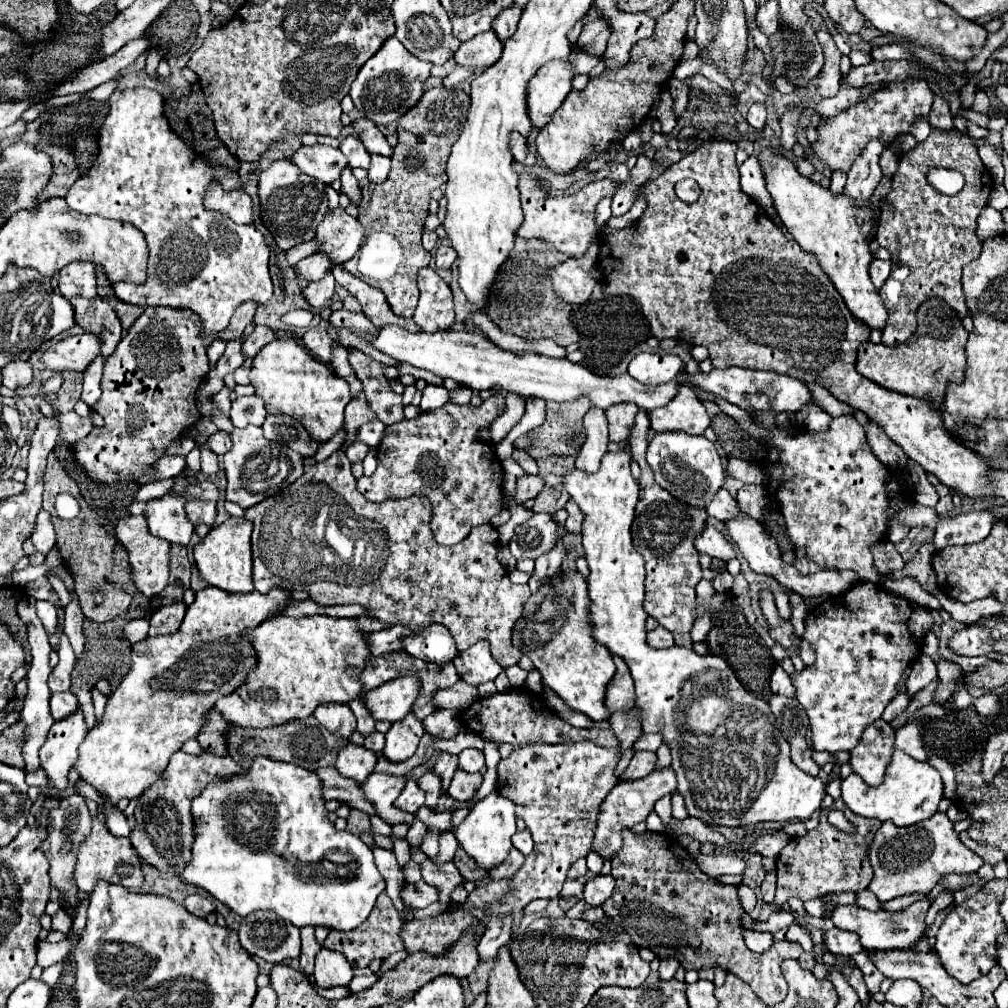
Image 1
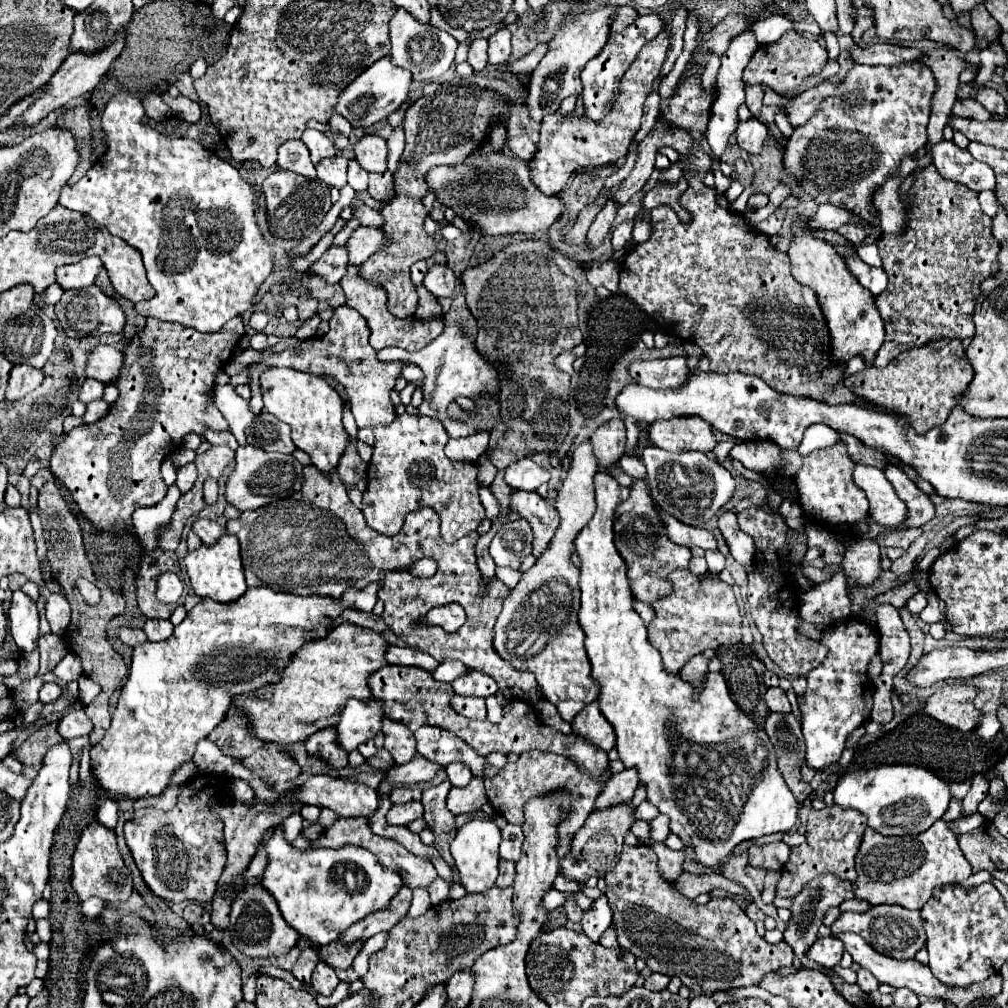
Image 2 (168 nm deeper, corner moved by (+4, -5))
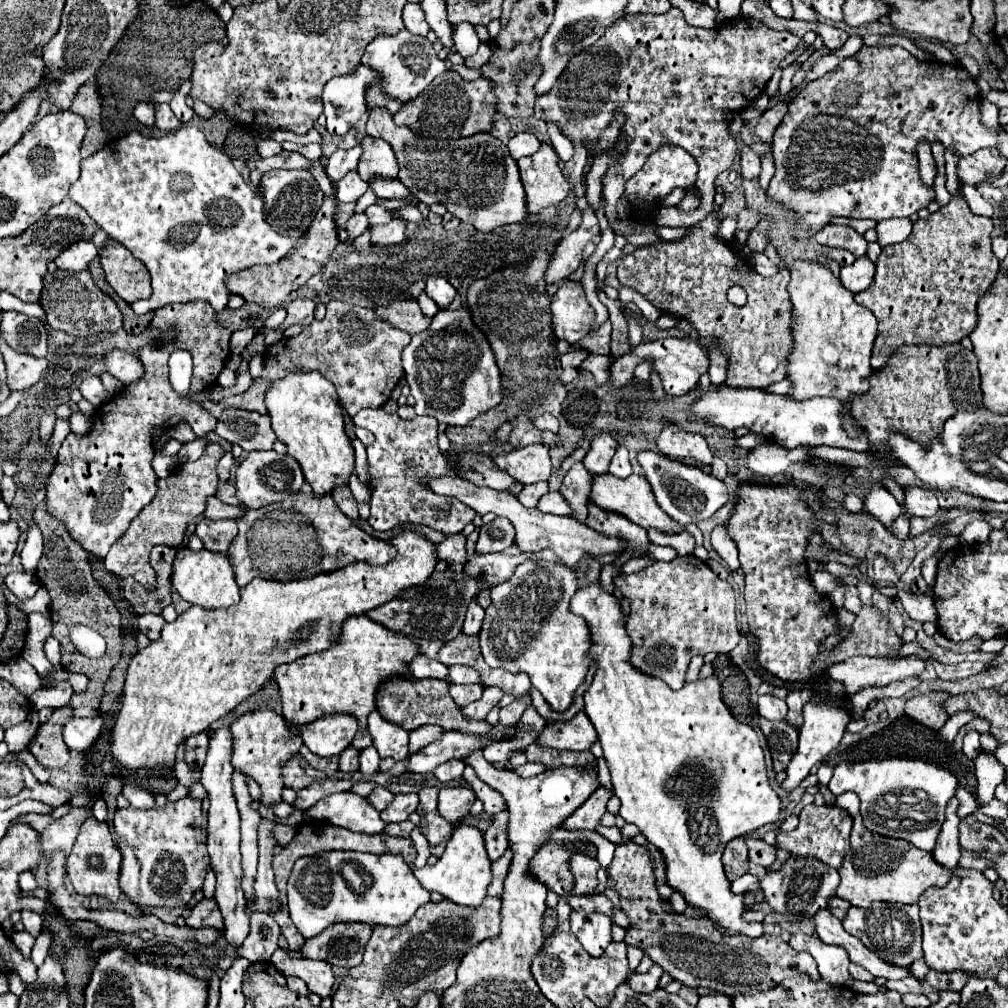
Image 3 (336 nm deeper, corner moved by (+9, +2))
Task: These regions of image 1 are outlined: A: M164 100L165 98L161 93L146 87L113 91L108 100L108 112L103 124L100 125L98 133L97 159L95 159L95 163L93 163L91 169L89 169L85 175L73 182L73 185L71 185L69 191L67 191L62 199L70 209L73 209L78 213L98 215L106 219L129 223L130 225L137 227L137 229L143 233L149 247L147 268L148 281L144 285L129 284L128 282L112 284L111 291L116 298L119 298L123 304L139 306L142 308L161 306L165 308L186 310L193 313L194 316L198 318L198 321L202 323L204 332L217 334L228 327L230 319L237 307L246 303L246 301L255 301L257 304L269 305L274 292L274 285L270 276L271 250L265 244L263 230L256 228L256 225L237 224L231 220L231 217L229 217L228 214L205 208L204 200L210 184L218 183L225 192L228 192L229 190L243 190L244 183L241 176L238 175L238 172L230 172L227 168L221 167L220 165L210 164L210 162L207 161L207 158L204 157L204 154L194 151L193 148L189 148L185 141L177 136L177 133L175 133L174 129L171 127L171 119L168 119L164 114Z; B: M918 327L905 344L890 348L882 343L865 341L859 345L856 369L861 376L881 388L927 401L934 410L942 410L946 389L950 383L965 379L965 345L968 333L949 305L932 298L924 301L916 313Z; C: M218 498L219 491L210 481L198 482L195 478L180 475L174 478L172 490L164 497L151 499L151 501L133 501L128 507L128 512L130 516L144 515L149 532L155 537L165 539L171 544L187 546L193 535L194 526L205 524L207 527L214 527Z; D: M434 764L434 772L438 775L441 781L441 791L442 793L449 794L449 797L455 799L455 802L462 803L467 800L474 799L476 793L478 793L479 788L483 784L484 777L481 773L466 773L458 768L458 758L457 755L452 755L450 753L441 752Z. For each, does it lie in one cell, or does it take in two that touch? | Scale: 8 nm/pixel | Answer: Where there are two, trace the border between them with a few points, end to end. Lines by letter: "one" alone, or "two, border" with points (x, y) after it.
A: one
B: one
C: two, border (171, 491), (181, 491), (183, 493), (186, 516), (194, 525)
D: two, border (457, 767), (448, 784), (447, 792)

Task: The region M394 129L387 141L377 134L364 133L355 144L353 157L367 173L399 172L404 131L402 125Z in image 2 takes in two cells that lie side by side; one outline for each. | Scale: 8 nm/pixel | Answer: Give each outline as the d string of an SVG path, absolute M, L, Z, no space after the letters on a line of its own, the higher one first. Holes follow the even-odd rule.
M402 125L394 128L392 134L387 138L387 151L388 151L388 171L392 173L399 172L397 165L401 166L401 155L404 149L404 131Z
M364 133L354 146L355 160L367 173L388 171L387 143L377 134Z

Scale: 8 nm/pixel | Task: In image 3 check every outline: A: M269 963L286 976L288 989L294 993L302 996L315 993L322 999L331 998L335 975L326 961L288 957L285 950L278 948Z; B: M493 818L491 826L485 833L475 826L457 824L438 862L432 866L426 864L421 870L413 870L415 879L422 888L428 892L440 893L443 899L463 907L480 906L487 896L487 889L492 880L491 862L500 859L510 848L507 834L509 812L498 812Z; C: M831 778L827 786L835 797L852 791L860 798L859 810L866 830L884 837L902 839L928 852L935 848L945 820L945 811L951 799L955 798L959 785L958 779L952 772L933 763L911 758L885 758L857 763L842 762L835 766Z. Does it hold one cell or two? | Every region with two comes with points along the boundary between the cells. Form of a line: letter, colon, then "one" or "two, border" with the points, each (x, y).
A: two, border (286, 978), (289, 975), (301, 978), (309, 992)
B: two, border (483, 833), (485, 852), (490, 862)
C: one

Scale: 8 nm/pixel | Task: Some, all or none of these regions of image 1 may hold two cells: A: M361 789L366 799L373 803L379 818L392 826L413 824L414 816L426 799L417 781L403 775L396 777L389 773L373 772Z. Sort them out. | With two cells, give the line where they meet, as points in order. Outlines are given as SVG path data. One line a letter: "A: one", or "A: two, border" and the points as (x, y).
A: two, border (407, 777), (403, 788), (392, 804), (401, 811), (414, 815)

